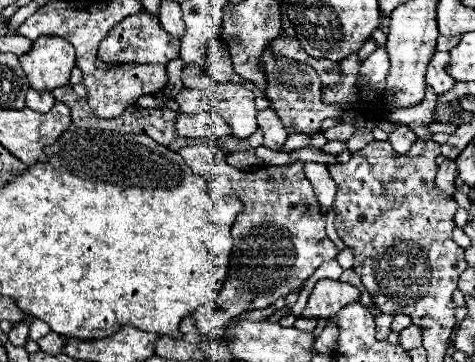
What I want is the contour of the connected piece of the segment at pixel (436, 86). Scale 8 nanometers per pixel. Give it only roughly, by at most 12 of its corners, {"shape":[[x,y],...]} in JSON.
{"shape":[[435,52],[425,82],[443,94],[455,80],[447,74],[449,52]]}

